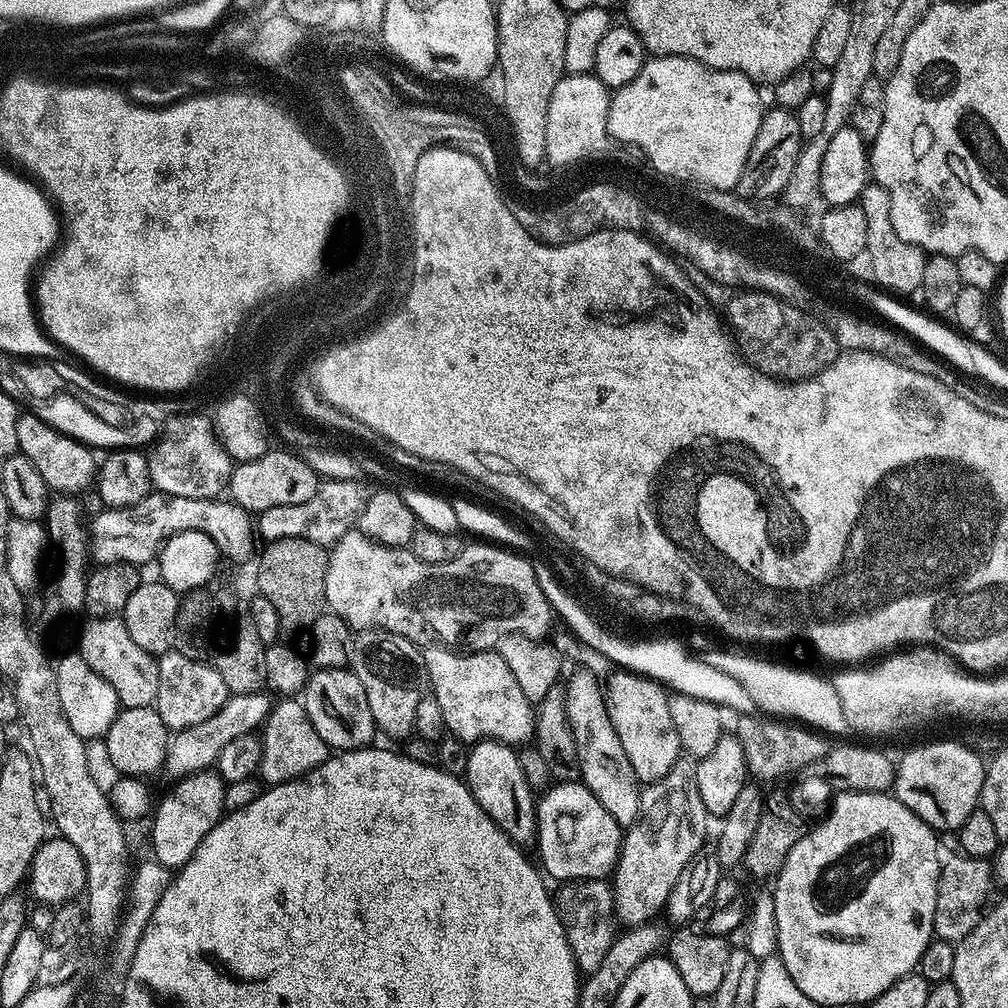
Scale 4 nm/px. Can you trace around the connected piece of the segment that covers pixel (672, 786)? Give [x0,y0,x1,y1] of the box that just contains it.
[614,758,710,925]

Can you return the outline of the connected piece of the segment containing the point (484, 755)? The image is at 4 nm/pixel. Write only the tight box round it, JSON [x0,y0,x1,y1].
[463,740,537,845]

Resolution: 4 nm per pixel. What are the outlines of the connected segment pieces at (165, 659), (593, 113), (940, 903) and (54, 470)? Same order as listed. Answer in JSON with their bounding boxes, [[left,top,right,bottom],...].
[[154,650,230,733],[546,74,610,166],[932,847,994,942],[17,410,98,494]]

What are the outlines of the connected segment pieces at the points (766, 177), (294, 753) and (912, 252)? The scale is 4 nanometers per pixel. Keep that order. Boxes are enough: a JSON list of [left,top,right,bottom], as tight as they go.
[[734,106,805,200],[258,698,330,786],[859,182,926,294]]

